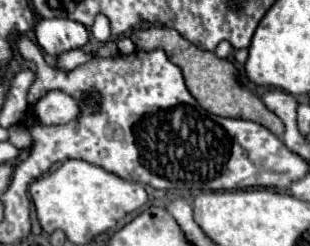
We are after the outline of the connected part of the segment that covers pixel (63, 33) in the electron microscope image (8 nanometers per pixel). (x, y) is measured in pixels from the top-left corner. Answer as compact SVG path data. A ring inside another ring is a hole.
M43 18L35 26L35 38L45 54L57 56L73 48L83 48L87 44L89 34L87 34L87 28L75 20Z

